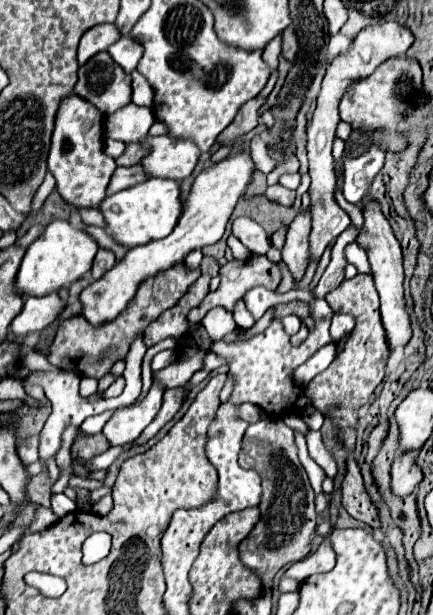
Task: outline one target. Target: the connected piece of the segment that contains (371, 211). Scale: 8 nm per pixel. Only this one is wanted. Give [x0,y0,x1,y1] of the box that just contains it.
[361,204,411,350]

